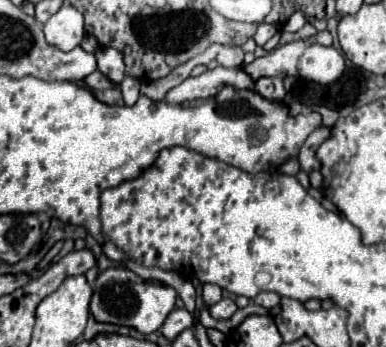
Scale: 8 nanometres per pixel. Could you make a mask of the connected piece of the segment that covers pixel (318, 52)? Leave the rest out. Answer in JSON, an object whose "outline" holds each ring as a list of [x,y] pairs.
{"outline":[[[319,44],[309,46],[299,60],[301,78],[313,80],[317,84],[331,84],[343,76],[345,58],[333,46],[325,48]]]}

